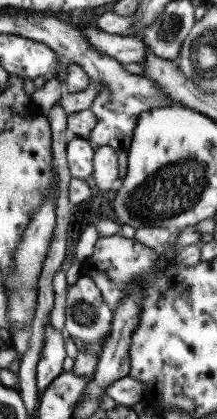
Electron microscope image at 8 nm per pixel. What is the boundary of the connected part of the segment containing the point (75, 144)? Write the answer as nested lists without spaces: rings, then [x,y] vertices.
[[[71,136],[67,146],[68,166],[71,174],[79,179],[91,179],[95,171],[96,147],[91,141]]]

